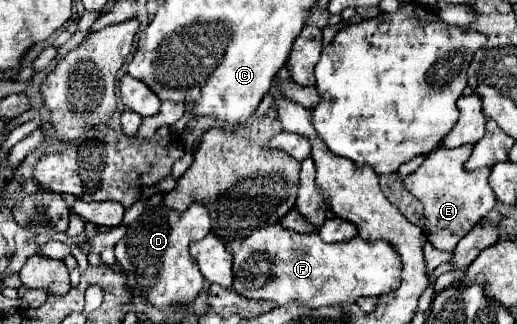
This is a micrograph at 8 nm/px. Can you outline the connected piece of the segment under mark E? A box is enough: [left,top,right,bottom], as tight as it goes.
[404,145,494,251]

